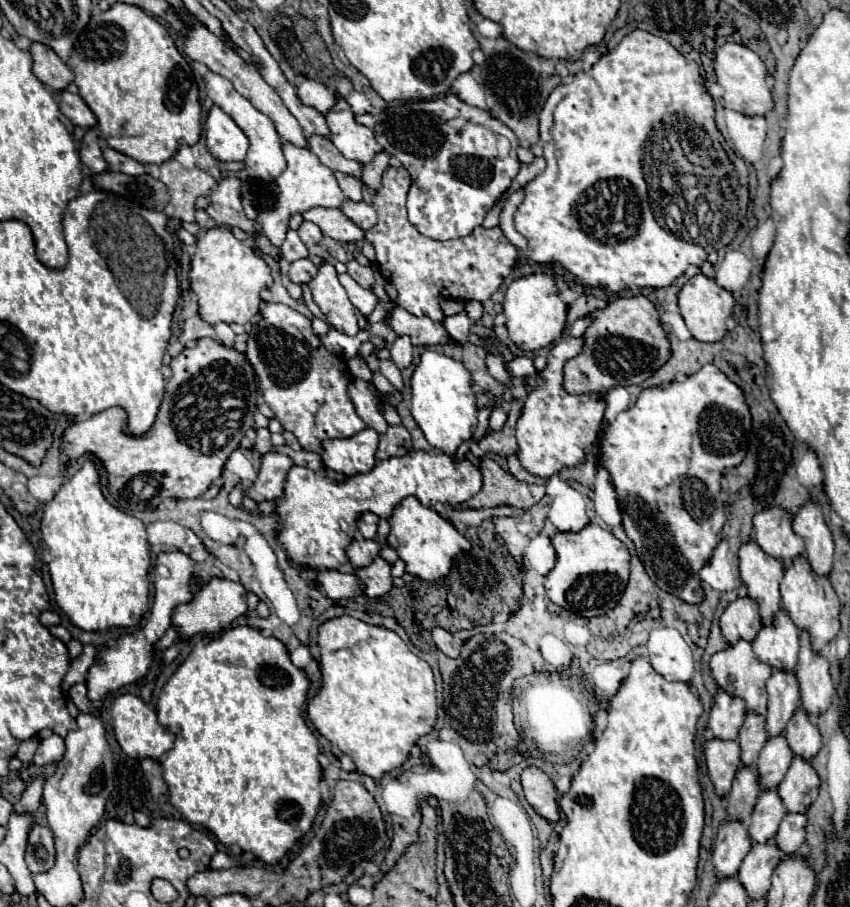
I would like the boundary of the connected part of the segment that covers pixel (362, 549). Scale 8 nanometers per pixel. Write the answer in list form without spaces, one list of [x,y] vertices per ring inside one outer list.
[[[353,539],[351,545],[347,547],[347,559],[353,569],[361,569],[373,563],[379,551],[381,551],[381,545],[375,539],[361,539],[361,541]]]

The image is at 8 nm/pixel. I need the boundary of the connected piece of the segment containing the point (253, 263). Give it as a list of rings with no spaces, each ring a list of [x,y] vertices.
[[[213,227],[205,233],[201,233],[197,237],[197,253],[191,261],[191,289],[197,293],[199,297],[199,315],[215,325],[219,321],[225,323],[239,323],[245,325],[249,323],[257,313],[259,313],[259,303],[261,303],[261,291],[273,285],[273,277],[271,277],[271,269],[265,263],[265,259],[261,255],[255,253],[255,249],[247,247],[243,241],[239,241],[229,227]]]

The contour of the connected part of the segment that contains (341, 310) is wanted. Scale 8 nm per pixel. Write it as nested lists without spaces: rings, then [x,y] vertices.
[[[323,263],[319,267],[319,273],[309,281],[309,287],[313,291],[313,301],[319,305],[323,315],[327,315],[325,319],[333,329],[345,335],[359,333],[353,305],[347,291],[337,281],[337,271],[331,263]]]

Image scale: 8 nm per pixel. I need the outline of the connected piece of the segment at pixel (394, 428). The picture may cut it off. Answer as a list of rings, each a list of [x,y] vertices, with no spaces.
[[[389,425],[387,433],[379,435],[379,447],[375,457],[387,459],[387,457],[401,457],[411,451],[411,435],[403,425]]]

